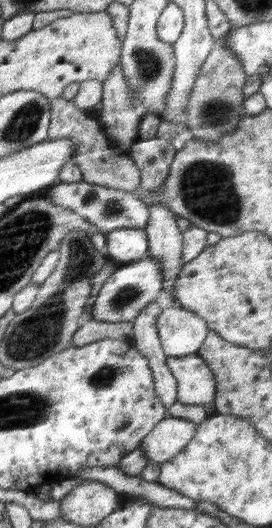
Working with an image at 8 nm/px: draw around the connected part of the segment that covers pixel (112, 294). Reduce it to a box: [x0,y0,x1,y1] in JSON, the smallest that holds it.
[84,257,163,323]

